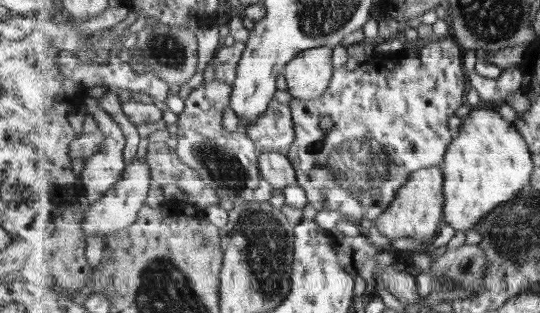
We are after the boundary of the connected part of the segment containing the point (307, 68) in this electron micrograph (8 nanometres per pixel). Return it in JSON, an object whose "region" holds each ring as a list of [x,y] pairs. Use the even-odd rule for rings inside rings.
{"region":[[[322,46],[300,52],[284,69],[287,91],[300,101],[314,101],[330,87],[335,68],[332,46]]]}

